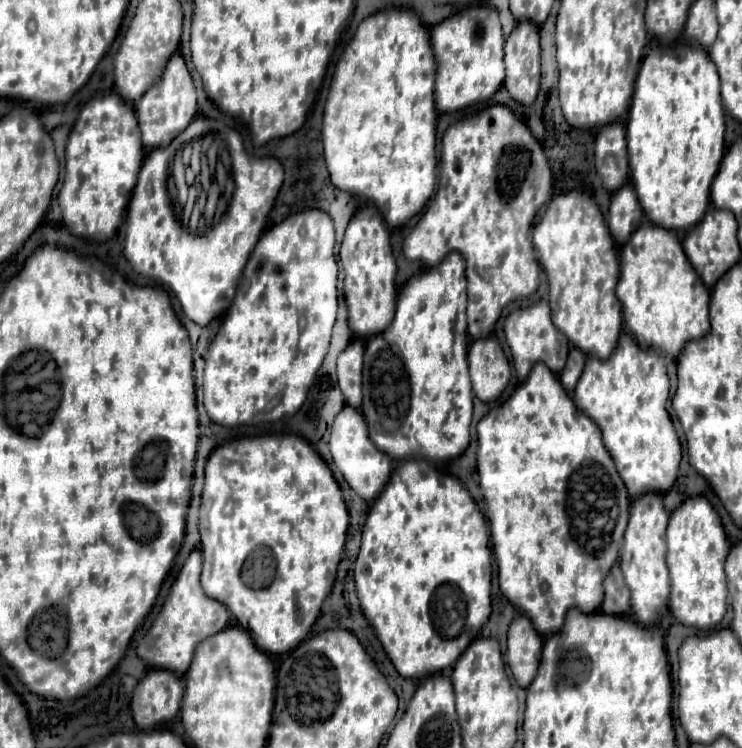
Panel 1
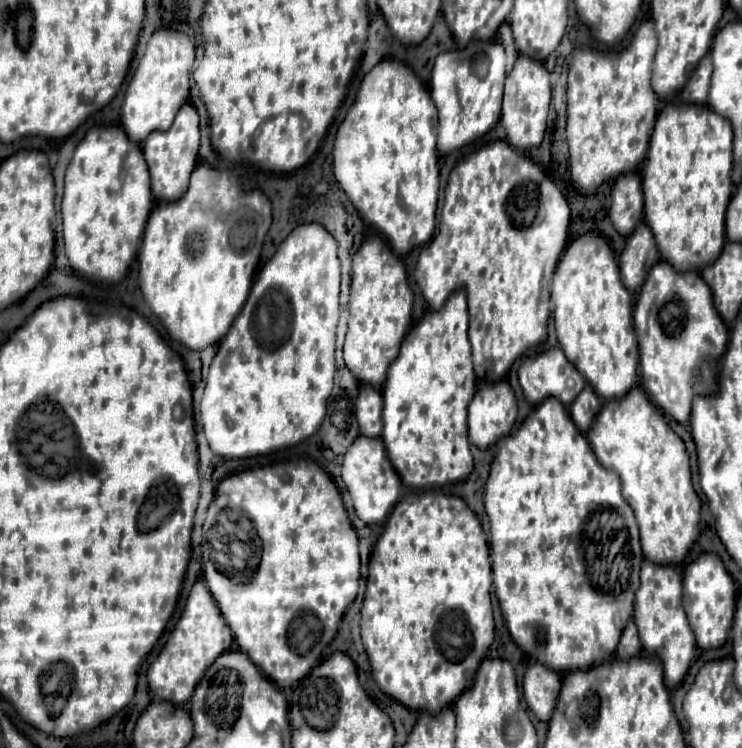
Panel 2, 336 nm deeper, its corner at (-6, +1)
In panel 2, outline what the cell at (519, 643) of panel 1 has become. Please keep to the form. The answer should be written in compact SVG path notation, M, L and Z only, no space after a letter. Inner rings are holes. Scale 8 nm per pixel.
M532 662L524 674L524 700L534 712L534 716L542 722L550 720L554 712L554 702L558 698L558 690L562 686L562 678L540 662Z

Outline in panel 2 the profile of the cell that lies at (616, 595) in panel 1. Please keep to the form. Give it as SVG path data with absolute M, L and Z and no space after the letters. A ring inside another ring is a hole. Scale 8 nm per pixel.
M630 620L622 638L620 638L620 644L618 644L618 650L616 650L616 656L618 658L634 658L642 652L642 646L640 646L640 638L638 638L638 630L636 630L636 624Z

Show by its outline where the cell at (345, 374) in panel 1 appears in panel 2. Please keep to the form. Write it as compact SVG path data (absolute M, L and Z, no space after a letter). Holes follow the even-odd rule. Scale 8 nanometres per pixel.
M362 386L356 400L356 420L360 434L378 438L382 434L382 394L372 386Z

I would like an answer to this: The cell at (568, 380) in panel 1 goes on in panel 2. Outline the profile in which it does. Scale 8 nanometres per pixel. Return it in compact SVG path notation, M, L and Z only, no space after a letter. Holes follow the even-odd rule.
M586 386L570 406L570 416L574 418L574 424L582 430L582 434L590 430L590 422L594 422L594 414L598 414L600 408L602 400L594 394L594 390L590 390L590 386Z

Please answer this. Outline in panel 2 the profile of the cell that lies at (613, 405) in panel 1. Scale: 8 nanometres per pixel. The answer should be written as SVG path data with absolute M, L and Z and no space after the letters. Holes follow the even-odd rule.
M634 388L626 398L606 402L592 426L586 434L598 462L608 470L614 470L620 476L622 496L634 510L638 528L640 528L640 542L644 558L650 562L670 562L670 566L682 566L688 552L692 550L694 542L700 538L700 498L692 488L690 478L690 464L684 442L674 434L674 430L666 424L664 414L648 400L648 396Z

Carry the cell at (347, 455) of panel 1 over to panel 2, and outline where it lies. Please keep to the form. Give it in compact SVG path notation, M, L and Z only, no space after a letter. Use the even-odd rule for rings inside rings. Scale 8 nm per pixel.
M358 436L356 442L348 448L342 464L342 480L352 496L354 510L358 518L366 524L380 524L388 518L390 510L396 506L402 492L402 480L386 458L386 448L380 438Z

